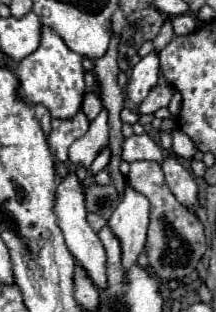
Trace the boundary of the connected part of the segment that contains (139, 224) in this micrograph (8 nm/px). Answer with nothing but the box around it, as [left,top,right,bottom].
[109,185,149,267]

